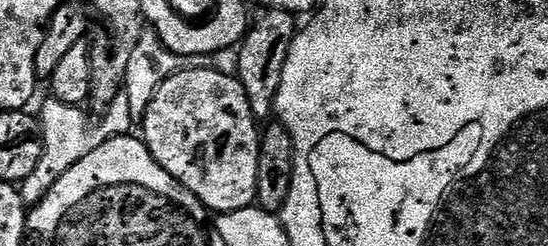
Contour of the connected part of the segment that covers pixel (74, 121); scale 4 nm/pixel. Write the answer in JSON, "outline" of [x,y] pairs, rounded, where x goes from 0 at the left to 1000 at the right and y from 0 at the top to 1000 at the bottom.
{"outline":[[[226,370],[208,398],[201,439],[184,467],[188,476],[175,504],[161,496],[151,455],[144,427],[113,419],[100,398],[88,398],[80,443],[69,455],[73,524],[80,537],[80,622],[69,675],[62,675],[62,707],[49,715],[35,752],[36,801],[46,837],[73,829],[77,805],[91,789],[99,740],[106,740],[106,724],[113,724],[113,707],[120,707],[128,675],[150,659],[150,642],[175,610],[179,593],[190,589],[193,573],[208,557],[232,553],[243,533],[237,390]]]}

